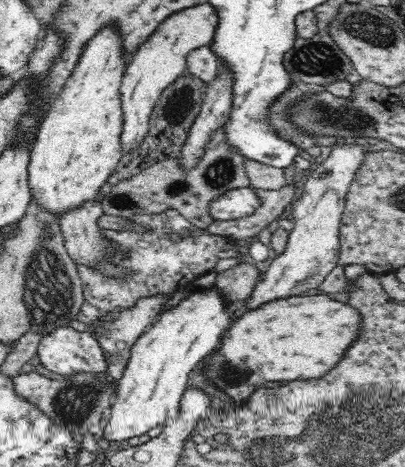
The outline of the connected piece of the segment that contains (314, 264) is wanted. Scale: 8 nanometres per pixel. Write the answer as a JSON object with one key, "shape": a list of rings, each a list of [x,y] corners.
{"shape":[[[343,145],[340,147],[333,147],[329,149],[322,159],[311,168],[310,175],[307,176],[301,194],[291,202],[291,219],[294,223],[293,229],[288,234],[286,248],[281,255],[275,257],[264,266],[262,270],[261,280],[255,284],[253,293],[251,294],[250,304],[248,309],[256,309],[261,305],[273,302],[277,299],[286,298],[286,296],[298,296],[302,294],[315,292],[320,284],[333,268],[339,264],[340,252],[340,239],[339,239],[339,226],[345,208],[345,196],[348,192],[348,186],[354,178],[354,174],[358,168],[364,163],[368,151],[364,146],[356,145]]]}

